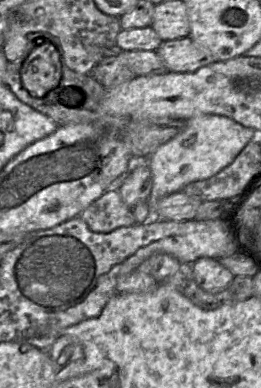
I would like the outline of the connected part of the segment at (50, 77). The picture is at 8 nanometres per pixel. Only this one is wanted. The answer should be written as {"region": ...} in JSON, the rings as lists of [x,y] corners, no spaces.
{"region":[[[35,39],[37,46],[22,63],[24,87],[35,97],[43,97],[56,88],[62,77],[61,54],[50,41]]]}

